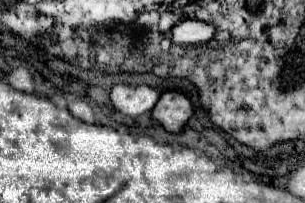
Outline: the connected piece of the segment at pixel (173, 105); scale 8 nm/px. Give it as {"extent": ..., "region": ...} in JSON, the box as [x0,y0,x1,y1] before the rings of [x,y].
{"extent":[153,90,193,132],"region":[[[167,90],[161,94],[157,106],[153,108],[153,118],[163,124],[165,130],[169,132],[179,132],[185,122],[191,118],[193,106],[187,96],[175,90]]]}

